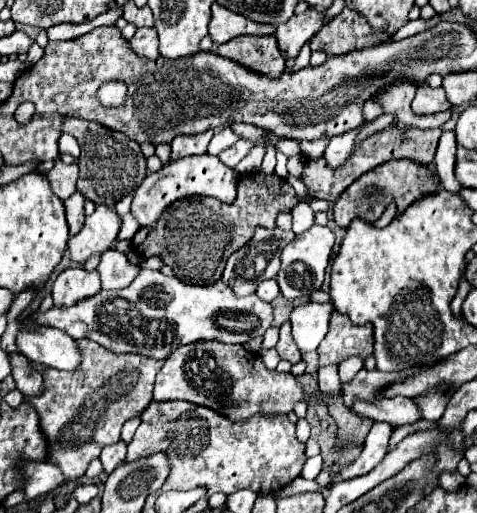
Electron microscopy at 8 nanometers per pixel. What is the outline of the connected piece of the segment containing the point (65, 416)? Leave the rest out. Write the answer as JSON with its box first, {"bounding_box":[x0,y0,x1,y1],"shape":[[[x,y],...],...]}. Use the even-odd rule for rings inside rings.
{"bounding_box":[24,340,164,482],"shape":[[[76,340],[76,346],[78,346],[80,356],[82,356],[78,370],[64,372],[64,370],[48,368],[42,374],[44,390],[38,396],[26,396],[24,398],[38,412],[40,430],[48,442],[46,462],[58,466],[64,474],[64,480],[68,480],[68,482],[82,478],[88,464],[100,456],[102,448],[120,440],[120,430],[122,430],[124,422],[128,418],[140,414],[152,402],[154,378],[164,364],[162,360],[152,360],[152,358],[146,358],[140,354],[116,354],[116,352],[104,348],[96,342],[90,342],[90,340]]]}

